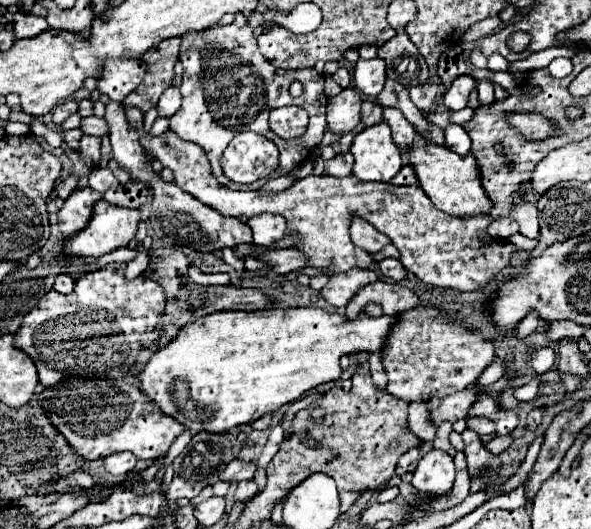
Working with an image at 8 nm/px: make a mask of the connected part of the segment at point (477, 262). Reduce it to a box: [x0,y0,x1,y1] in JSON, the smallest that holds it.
[127,107,513,291]

